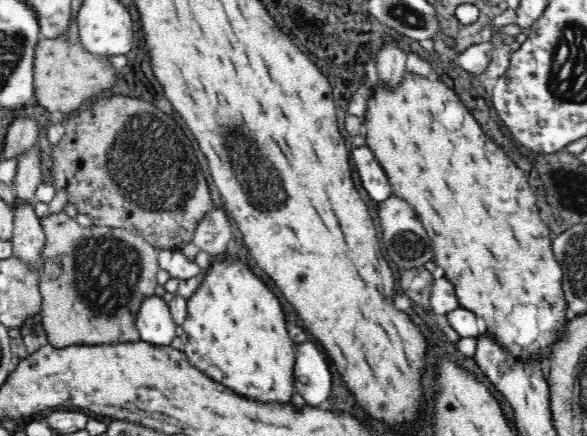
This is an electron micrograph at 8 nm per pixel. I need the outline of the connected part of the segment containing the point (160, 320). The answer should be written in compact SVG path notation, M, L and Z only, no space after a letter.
M162 297L146 298L137 313L136 327L140 339L156 347L168 347L176 337L176 324Z

